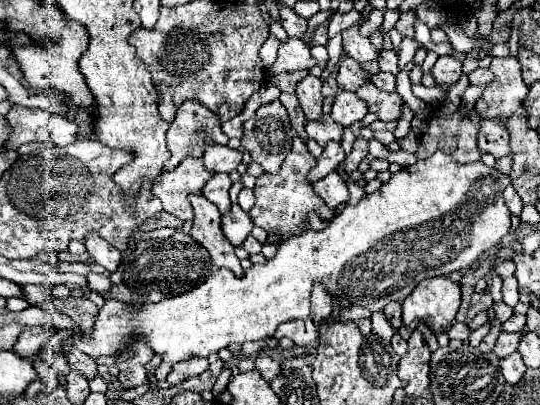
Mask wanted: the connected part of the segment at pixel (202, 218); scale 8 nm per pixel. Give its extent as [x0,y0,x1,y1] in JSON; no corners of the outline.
[190,195,244,277]

